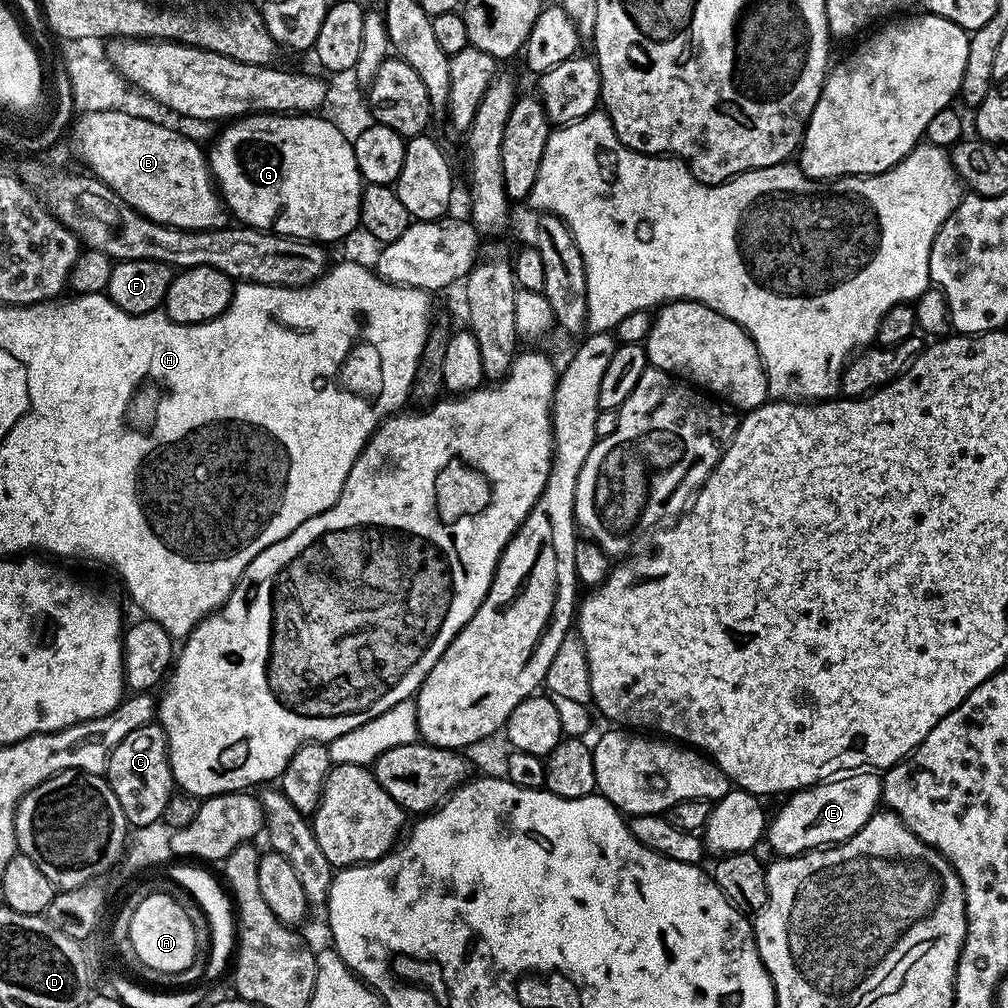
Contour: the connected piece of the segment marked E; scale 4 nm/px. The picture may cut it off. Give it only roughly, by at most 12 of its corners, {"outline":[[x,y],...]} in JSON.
{"outline":[[876,770],[799,789],[771,817],[777,857],[849,840],[881,807]]}

